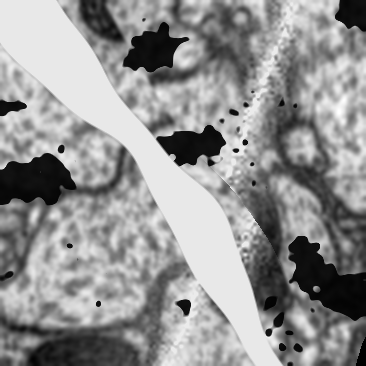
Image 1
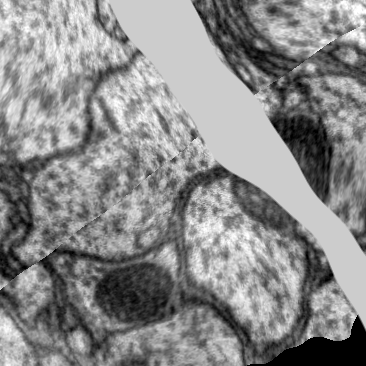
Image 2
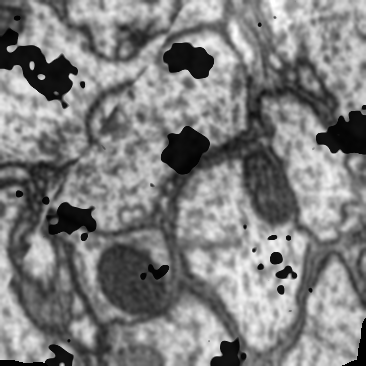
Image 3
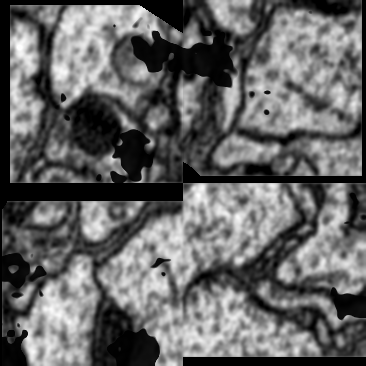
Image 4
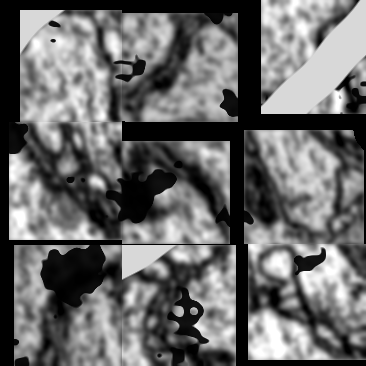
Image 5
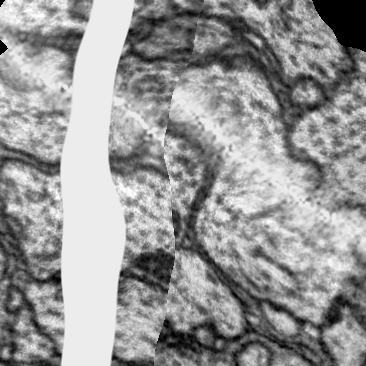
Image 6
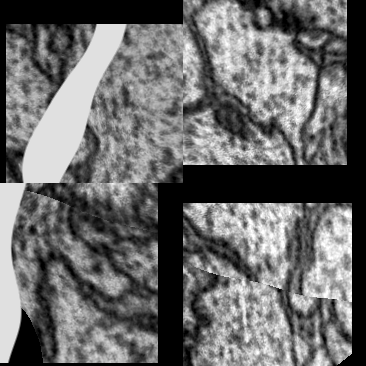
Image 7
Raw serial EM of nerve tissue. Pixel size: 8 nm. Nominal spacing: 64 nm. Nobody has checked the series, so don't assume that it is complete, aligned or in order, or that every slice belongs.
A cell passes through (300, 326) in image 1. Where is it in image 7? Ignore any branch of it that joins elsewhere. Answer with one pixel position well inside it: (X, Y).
(278, 89)

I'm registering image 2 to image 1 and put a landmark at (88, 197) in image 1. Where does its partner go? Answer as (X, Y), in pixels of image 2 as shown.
(64, 163)

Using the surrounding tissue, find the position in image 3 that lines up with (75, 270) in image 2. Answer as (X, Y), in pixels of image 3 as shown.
(74, 248)

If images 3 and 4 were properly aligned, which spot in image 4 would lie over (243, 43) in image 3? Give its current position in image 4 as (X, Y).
(236, 94)

